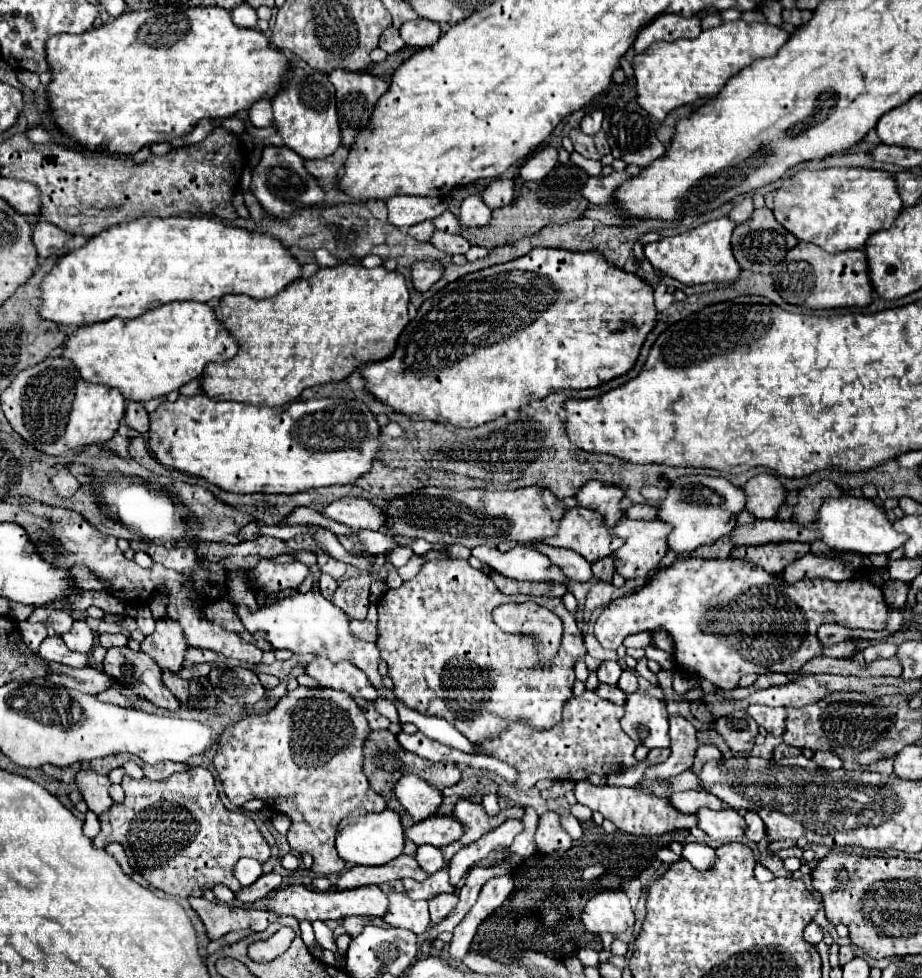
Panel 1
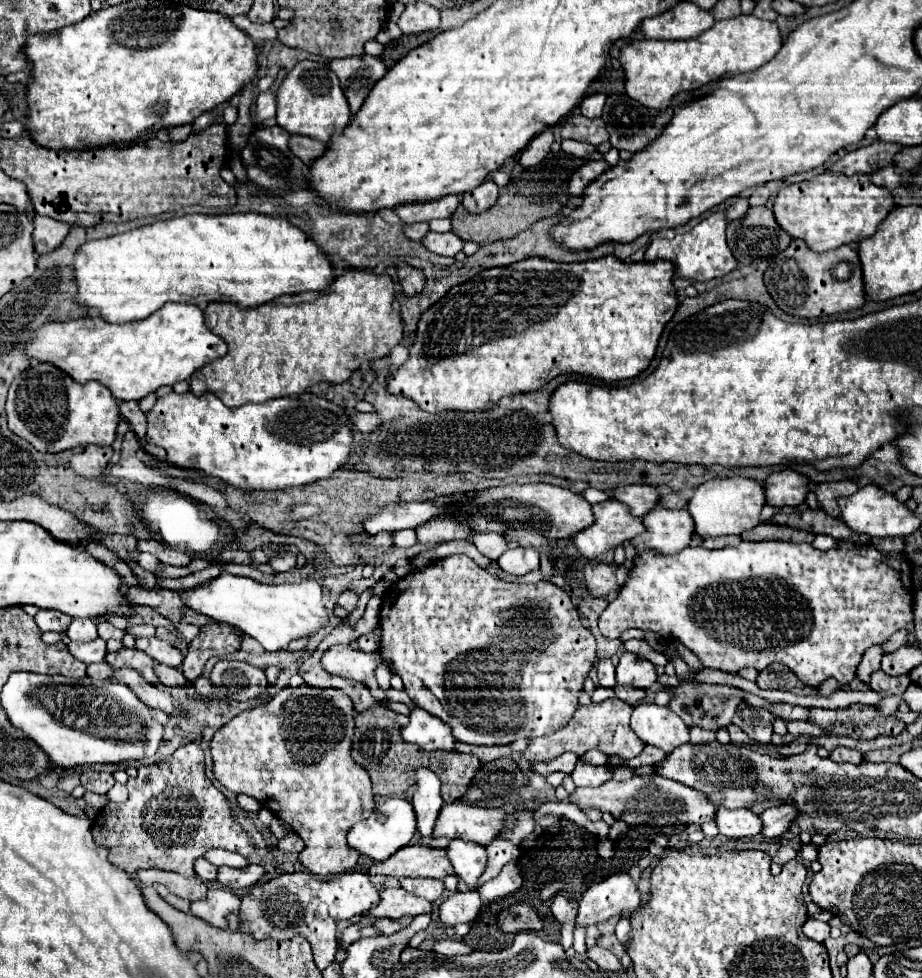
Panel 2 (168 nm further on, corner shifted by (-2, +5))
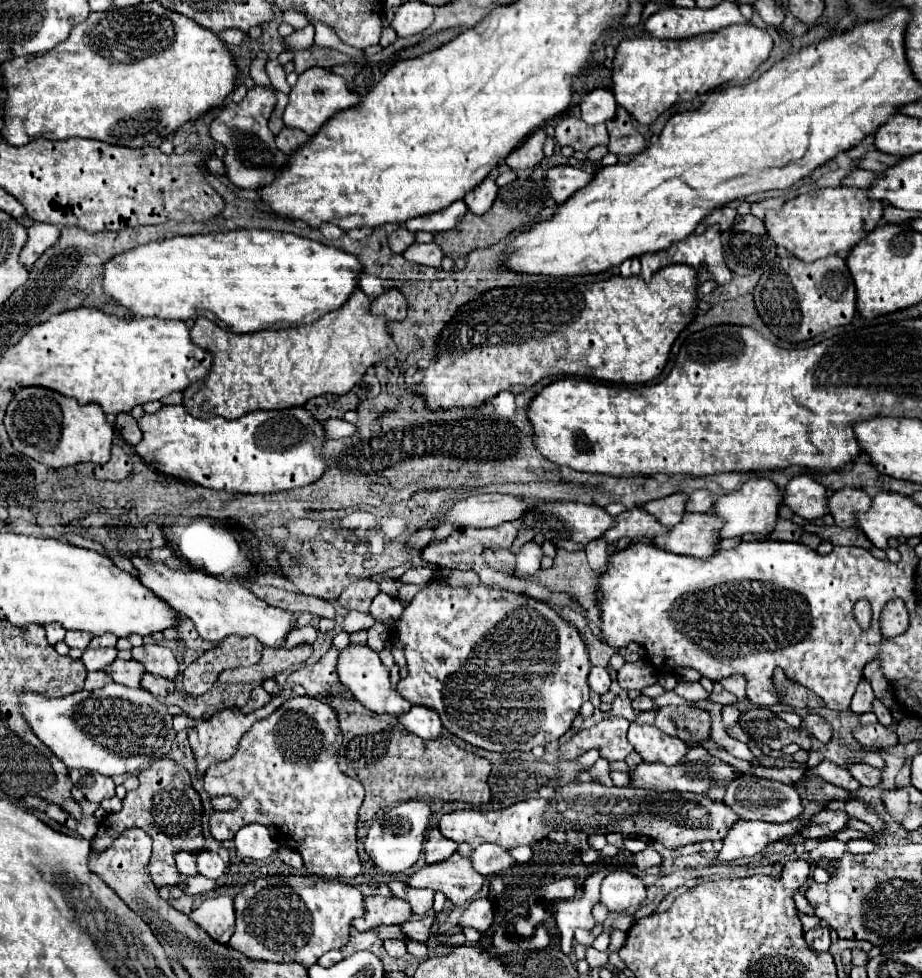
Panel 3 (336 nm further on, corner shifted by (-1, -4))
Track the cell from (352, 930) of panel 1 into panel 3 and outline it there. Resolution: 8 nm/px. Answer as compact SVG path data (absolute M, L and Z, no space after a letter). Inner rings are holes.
M423 915L419 919L411 919L407 923L401 925L401 931L407 935L407 939L415 939L419 943L427 943L429 935L431 935L431 925L433 925L435 917L431 915Z

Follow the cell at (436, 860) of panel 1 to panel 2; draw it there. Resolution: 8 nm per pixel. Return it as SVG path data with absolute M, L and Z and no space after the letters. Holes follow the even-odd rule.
M452 840L450 846L446 848L446 854L456 874L468 886L474 886L486 868L486 848L480 844L464 842L464 840Z

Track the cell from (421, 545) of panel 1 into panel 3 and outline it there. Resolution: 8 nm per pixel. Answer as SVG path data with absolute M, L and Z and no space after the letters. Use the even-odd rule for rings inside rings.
M529 541L517 553L517 561L515 561L511 571L517 573L517 575L535 575L541 569L541 565L539 565L541 557L543 557L541 555L541 547L535 545L533 541Z

